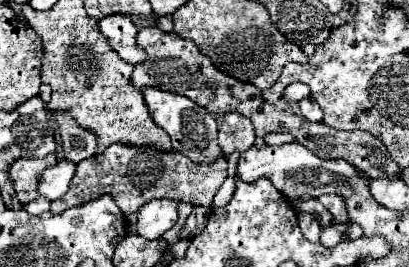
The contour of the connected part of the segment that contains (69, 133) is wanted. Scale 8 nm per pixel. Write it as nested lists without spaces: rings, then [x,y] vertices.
[[[48,111],[48,113],[52,115],[54,123],[58,125],[56,135],[60,139],[64,159],[80,163],[82,159],[96,153],[98,137],[94,131],[80,127],[78,121],[72,119],[72,115],[68,111]]]

